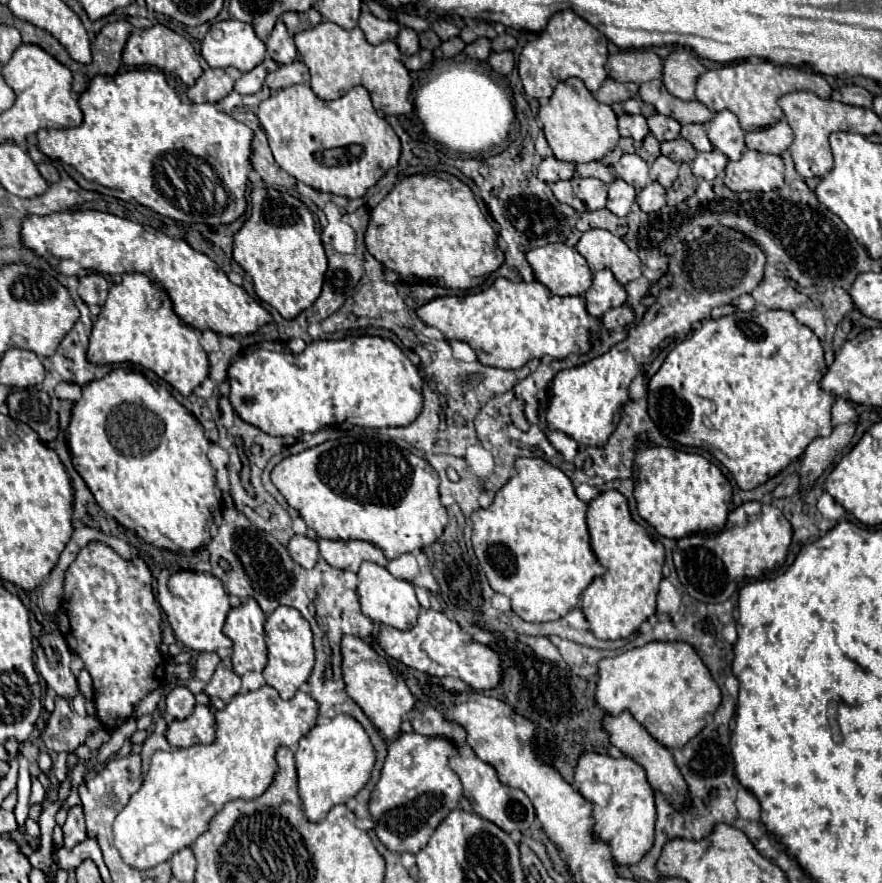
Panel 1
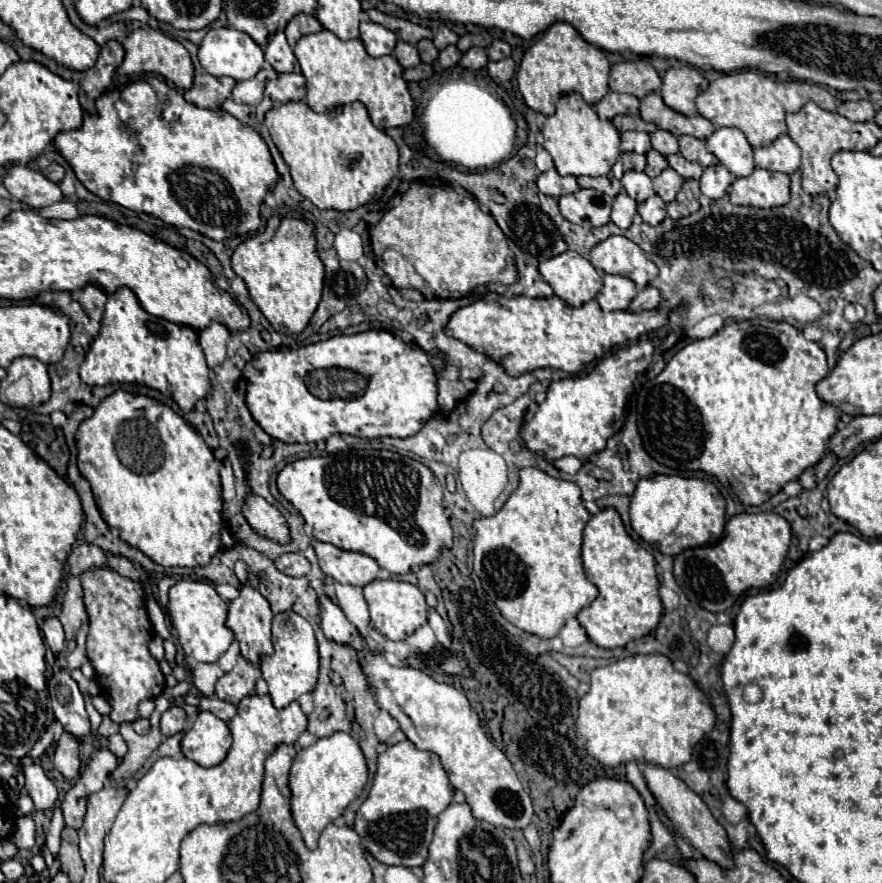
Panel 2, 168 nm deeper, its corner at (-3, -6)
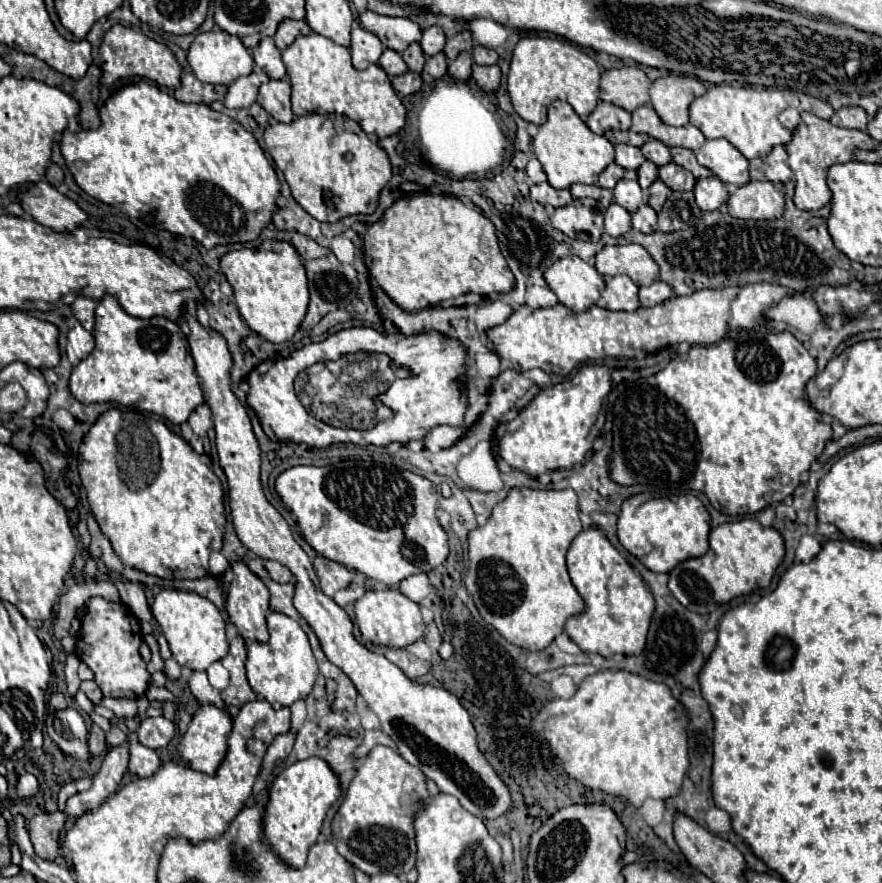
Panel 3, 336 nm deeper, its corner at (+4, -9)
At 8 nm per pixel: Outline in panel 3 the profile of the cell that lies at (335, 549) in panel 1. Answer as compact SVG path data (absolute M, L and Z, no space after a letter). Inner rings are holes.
M317 556L313 560L313 568L317 572L319 586L327 596L333 596L337 590L347 588L353 582L355 574L357 574L355 570L347 568L345 564L339 564L339 562L329 560L325 556Z

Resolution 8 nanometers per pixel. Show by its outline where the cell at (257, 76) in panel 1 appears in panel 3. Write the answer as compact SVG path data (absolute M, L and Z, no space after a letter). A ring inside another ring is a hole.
M255 70L251 72L249 76L243 76L243 78L237 78L229 90L227 90L227 96L223 100L223 104L227 108L247 108L255 102L257 98L257 90L263 82L267 82L267 74L263 74L263 70Z

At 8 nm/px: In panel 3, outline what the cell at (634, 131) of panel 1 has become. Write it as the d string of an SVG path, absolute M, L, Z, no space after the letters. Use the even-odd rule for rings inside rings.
M615 144L615 162L619 166L623 166L623 168L637 170L645 162L645 156L641 154L641 150L637 146L631 146L631 144Z

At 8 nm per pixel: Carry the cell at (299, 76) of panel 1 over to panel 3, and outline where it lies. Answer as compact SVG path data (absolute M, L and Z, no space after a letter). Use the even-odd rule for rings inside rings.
M269 80L259 88L257 102L277 120L291 122L291 84L287 80Z

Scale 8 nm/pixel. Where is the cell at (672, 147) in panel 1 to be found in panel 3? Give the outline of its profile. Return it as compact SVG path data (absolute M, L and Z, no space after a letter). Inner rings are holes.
M669 162L667 166L659 168L659 178L671 188L671 190L693 190L695 176L675 162Z

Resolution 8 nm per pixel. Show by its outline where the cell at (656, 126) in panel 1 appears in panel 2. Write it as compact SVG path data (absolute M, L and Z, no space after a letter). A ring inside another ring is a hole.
M658 129L650 135L650 141L652 141L652 147L664 157L668 157L672 153L678 153L678 139L670 131Z

